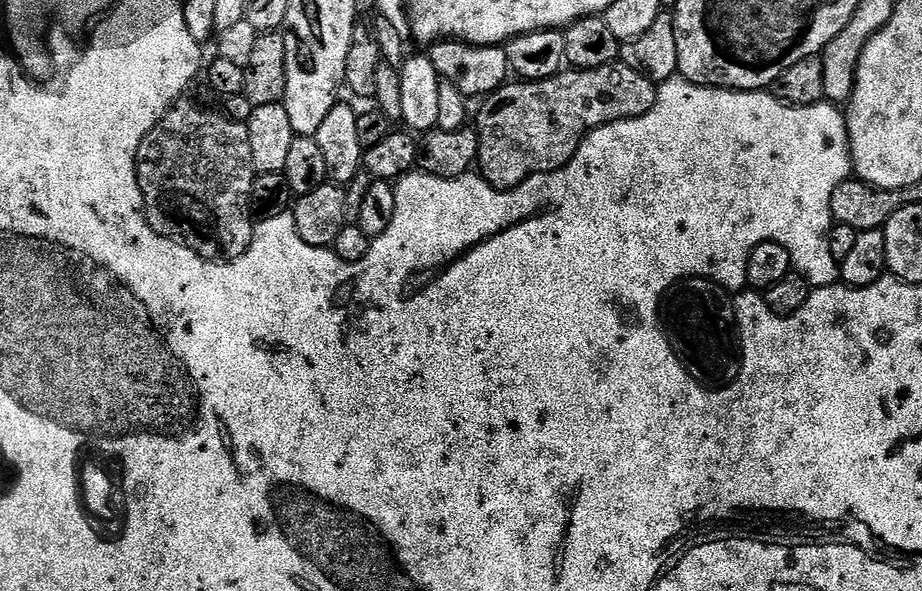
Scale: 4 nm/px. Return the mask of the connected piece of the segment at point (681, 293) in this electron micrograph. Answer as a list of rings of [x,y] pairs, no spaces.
[[[689,278],[667,288],[660,302],[660,329],[664,331],[665,338],[672,344],[673,352],[680,357],[686,374],[709,390],[726,388],[740,377],[740,357],[734,343],[734,312],[729,301],[727,304],[724,299],[725,293],[712,281]]]

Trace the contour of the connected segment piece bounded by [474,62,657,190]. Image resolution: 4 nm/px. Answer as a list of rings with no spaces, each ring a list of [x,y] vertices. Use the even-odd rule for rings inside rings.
[[[619,62],[598,66],[598,70],[562,70],[558,75],[545,80],[506,83],[497,92],[483,97],[480,117],[474,121],[476,134],[480,137],[476,155],[479,175],[490,186],[503,190],[516,188],[531,176],[556,172],[570,163],[572,155],[580,149],[580,143],[595,128],[645,116],[654,106],[656,90],[657,85],[652,84],[650,78]]]

